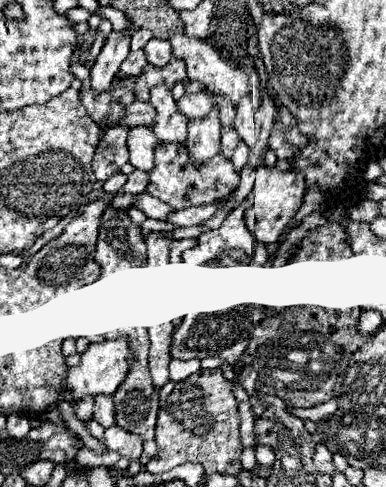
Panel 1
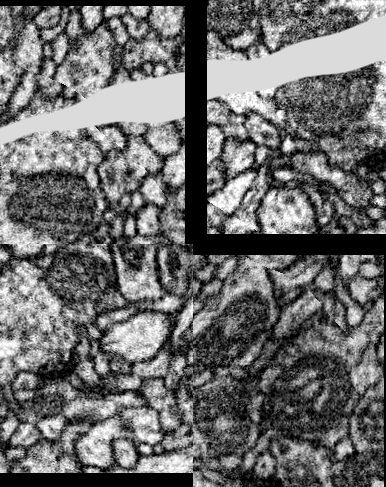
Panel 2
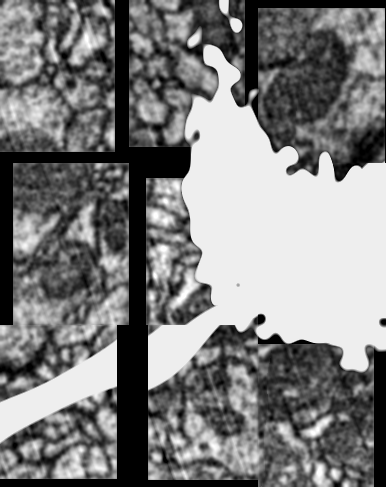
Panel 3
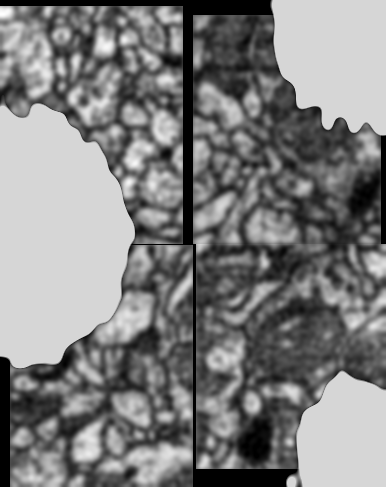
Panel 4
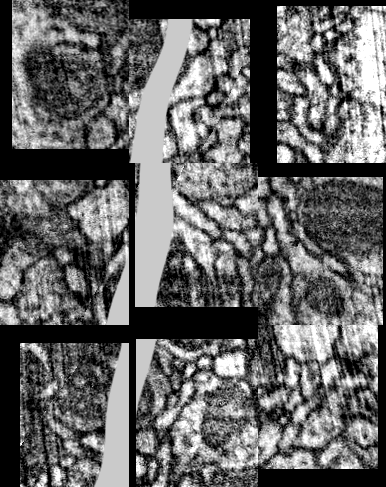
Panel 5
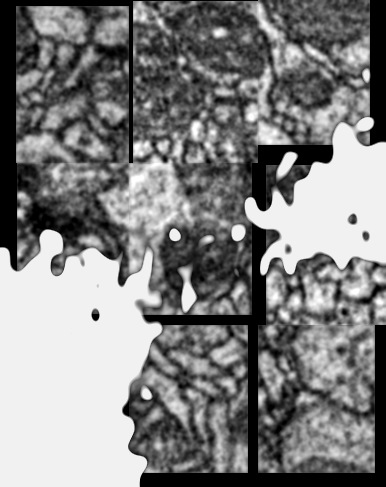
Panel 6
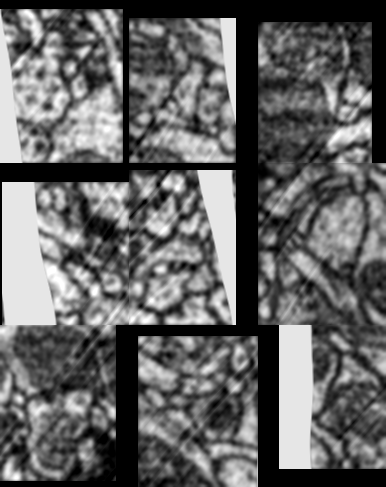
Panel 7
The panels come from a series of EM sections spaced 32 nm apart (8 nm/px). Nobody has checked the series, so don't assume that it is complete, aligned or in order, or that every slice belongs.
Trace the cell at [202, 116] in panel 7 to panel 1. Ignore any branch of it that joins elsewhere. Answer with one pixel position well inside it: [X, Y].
[129, 445]

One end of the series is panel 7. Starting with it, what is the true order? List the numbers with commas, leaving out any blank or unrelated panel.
7, 2, 4, 3, 1, 6, 5

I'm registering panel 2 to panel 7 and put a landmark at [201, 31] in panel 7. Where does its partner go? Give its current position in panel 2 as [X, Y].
[153, 359]

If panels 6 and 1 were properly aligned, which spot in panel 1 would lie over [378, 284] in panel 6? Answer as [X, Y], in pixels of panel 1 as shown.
[145, 123]

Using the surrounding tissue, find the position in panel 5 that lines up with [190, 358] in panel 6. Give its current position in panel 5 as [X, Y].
[216, 208]

